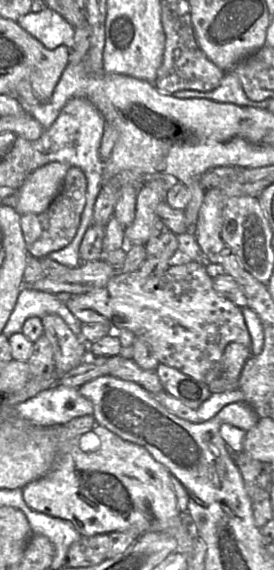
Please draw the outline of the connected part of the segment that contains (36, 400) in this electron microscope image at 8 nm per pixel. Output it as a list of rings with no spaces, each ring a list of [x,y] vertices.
[[[54,384],[18,404],[16,411],[24,420],[41,426],[57,426],[77,417],[92,415],[93,404],[80,394],[79,388]]]

